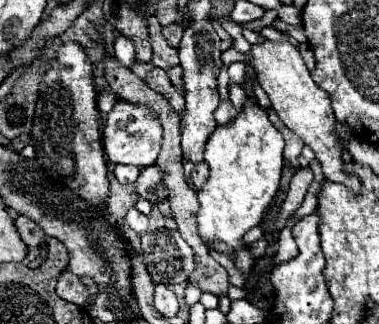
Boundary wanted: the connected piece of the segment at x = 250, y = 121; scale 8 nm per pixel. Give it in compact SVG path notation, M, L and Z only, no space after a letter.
M248 98L232 124L216 126L204 150L204 162L208 164L210 176L208 182L196 192L200 200L198 232L202 240L218 238L226 242L236 252L234 264L242 270L242 274L248 274L254 264L254 258L242 242L242 236L252 226L260 224L278 190L284 166L282 148L284 138L268 120L266 108Z

